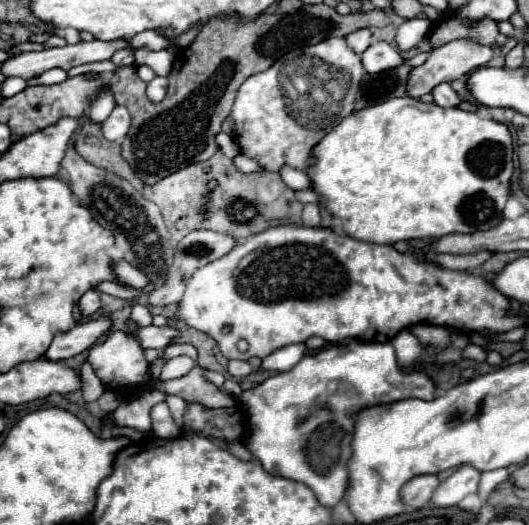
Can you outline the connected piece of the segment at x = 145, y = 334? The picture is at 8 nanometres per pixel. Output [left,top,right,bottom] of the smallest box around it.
[135,326,179,348]

